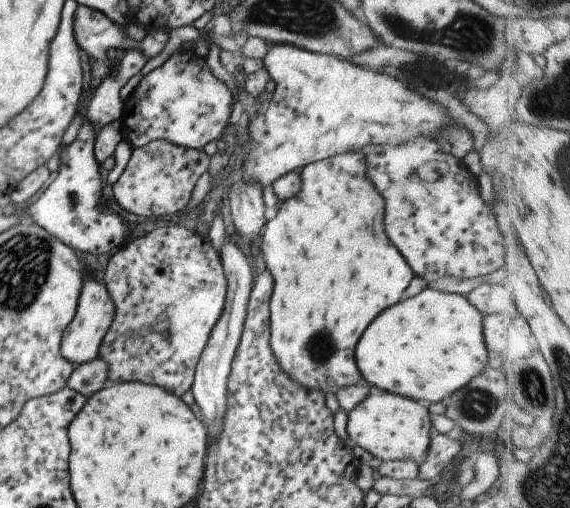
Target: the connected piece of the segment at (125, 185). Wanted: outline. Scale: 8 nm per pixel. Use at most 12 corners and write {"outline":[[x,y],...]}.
{"outline":[[151,141],[111,185],[129,213],[152,219],[191,202],[210,167],[203,151]]}

